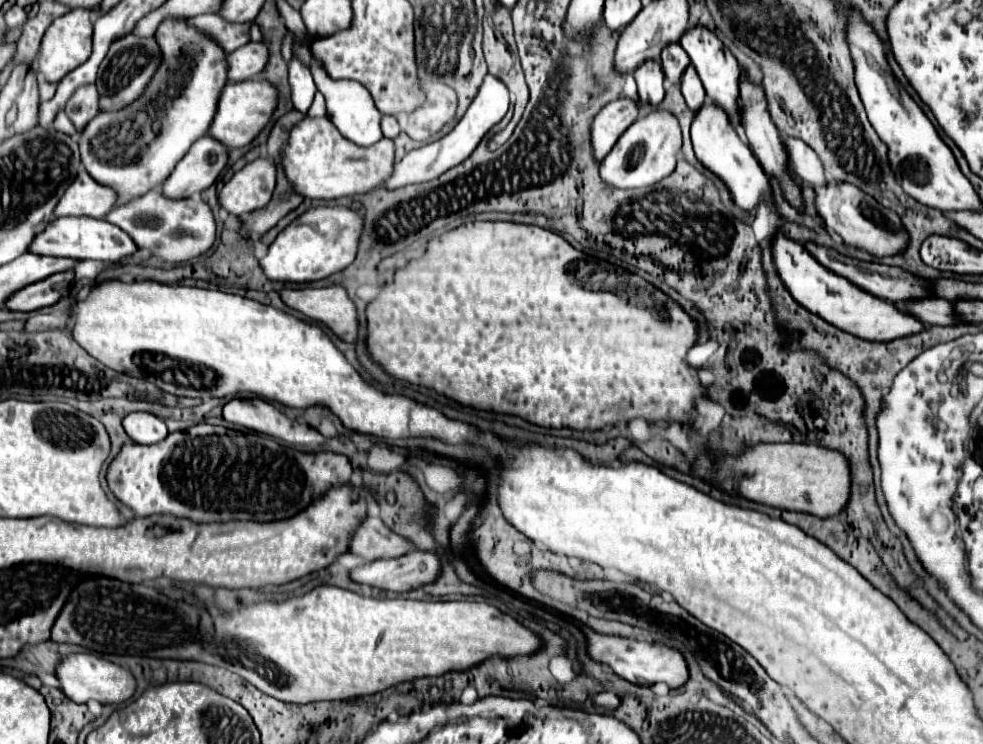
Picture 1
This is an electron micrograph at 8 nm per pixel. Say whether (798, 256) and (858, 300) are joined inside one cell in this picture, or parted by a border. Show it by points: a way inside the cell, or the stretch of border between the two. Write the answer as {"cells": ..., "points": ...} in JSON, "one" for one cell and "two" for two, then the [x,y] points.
{"cells":"one","points":[[829,280]]}

